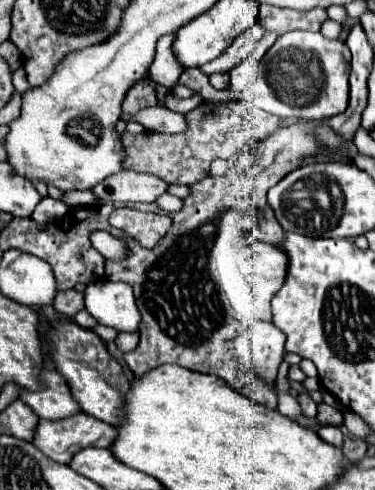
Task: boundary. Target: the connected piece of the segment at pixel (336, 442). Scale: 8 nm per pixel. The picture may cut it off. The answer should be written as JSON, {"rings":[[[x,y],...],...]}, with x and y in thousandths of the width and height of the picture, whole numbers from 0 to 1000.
{"rings":[[[856,869],[856,873],[851,873],[851,890],[856,890],[867,902],[877,902],[877,906],[888,906],[888,910],[899,910],[899,914],[915,910],[915,882],[909,882],[904,869]]]}

